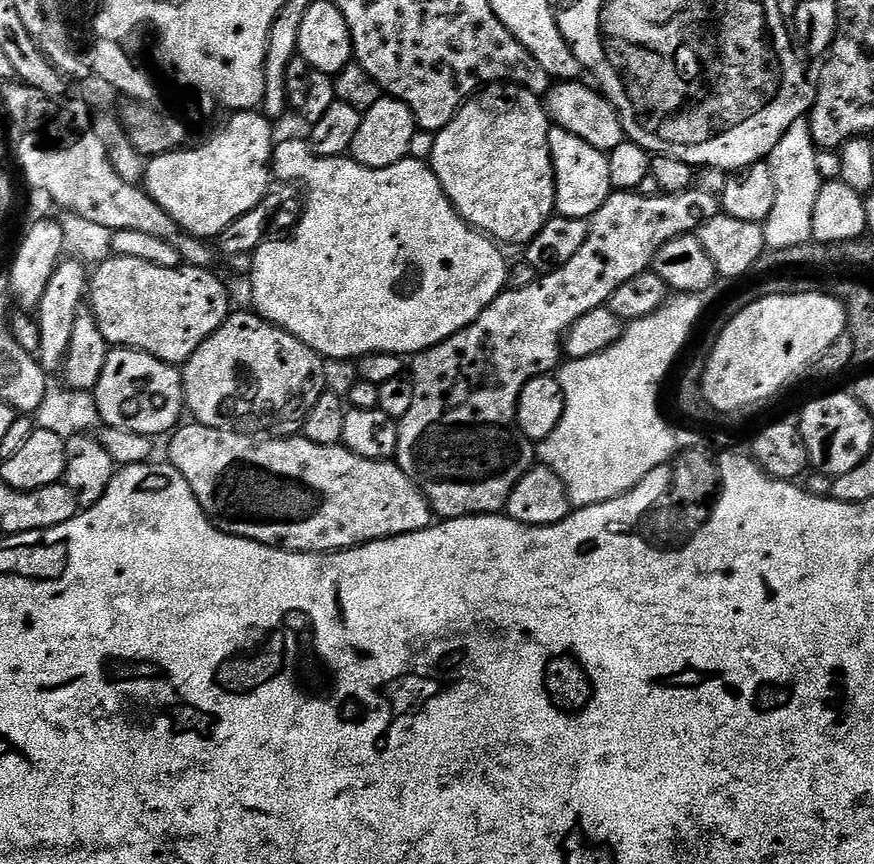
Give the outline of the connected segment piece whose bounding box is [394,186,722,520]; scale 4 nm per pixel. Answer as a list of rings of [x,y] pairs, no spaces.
[[[693,186],[682,192],[661,194],[654,198],[646,198],[636,190],[631,192],[613,191],[612,196],[606,198],[606,202],[602,202],[600,209],[588,220],[586,243],[578,249],[578,254],[574,254],[574,258],[570,258],[570,262],[566,262],[566,266],[562,266],[562,270],[551,272],[549,276],[540,276],[525,288],[512,288],[501,292],[498,298],[494,298],[494,302],[490,302],[490,306],[486,306],[486,310],[482,310],[482,314],[478,314],[478,318],[474,322],[470,322],[470,326],[458,330],[458,334],[446,338],[441,344],[436,344],[433,348],[426,349],[425,352],[415,353],[411,357],[410,375],[414,382],[414,403],[410,406],[410,411],[398,421],[398,446],[394,463],[419,486],[420,491],[428,499],[428,505],[431,506],[437,517],[445,520],[457,520],[463,516],[500,514],[507,509],[508,499],[514,486],[518,486],[518,482],[534,467],[533,441],[527,440],[522,434],[522,430],[516,425],[516,407],[518,398],[522,394],[522,386],[526,386],[526,382],[530,382],[530,378],[546,376],[557,371],[562,360],[562,345],[568,327],[574,322],[578,322],[578,318],[582,318],[582,314],[590,314],[590,310],[605,307],[610,294],[614,294],[614,290],[618,290],[618,286],[622,286],[622,282],[630,282],[630,278],[649,271],[658,250],[662,250],[662,246],[666,242],[679,236],[693,235],[706,222],[710,222],[710,218],[721,215],[721,212],[721,197],[717,193],[715,196],[712,192],[703,192],[699,186]]]

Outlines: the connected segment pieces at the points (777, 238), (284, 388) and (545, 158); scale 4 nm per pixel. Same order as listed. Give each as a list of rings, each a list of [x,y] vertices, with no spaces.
[[[800,119],[786,130],[782,142],[774,146],[767,158],[767,165],[772,171],[776,197],[774,210],[770,210],[764,221],[764,242],[769,249],[789,248],[807,244],[812,240],[812,223],[814,222],[814,201],[818,199],[818,190],[822,183],[818,174],[816,153],[818,149],[812,141],[812,132],[808,129],[807,119]]]
[[[233,311],[227,320],[194,350],[190,359],[182,365],[184,382],[184,406],[191,419],[197,424],[211,428],[224,428],[227,420],[235,416],[256,416],[259,412],[269,412],[272,416],[281,416],[284,420],[302,418],[318,402],[326,390],[324,386],[324,360],[312,348],[289,332],[257,316],[255,311]]]
[[[501,82],[485,87],[483,90],[477,91],[471,98],[465,100],[460,105],[460,111],[456,113],[453,120],[443,130],[435,133],[436,141],[434,142],[434,150],[430,157],[432,173],[438,178],[442,190],[448,195],[452,205],[456,207],[456,213],[467,224],[471,224],[476,231],[483,232],[485,236],[490,236],[493,240],[503,242],[505,245],[508,243],[524,246],[527,245],[528,241],[535,238],[538,230],[542,230],[542,226],[546,226],[548,220],[552,219],[556,212],[556,179],[554,178],[554,166],[550,158],[549,127],[550,117],[548,109],[542,103],[541,97],[537,93],[530,91],[529,88],[521,88],[518,84]]]

